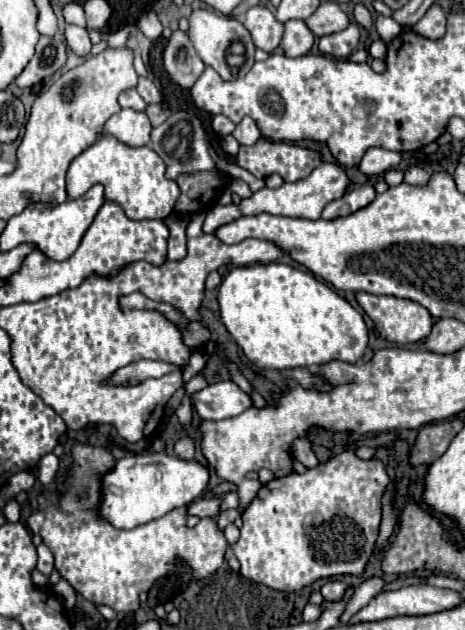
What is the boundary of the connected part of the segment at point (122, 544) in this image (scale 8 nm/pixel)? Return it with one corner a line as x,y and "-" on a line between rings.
77,444
71,450
73,454
73,468
69,476
65,478
67,492
63,496
53,496
49,492
43,492
37,500
39,506
31,516
27,518
27,528
43,538
43,544
53,552
55,558
55,570
61,574
63,580
67,580
83,598
91,600
93,604
107,604
115,612
135,612
139,608
139,594
151,588
151,584
171,572
177,558
183,558
193,568
195,578
205,578
207,574
213,574
221,564
227,548
227,540
223,532
217,530
217,524
211,518
199,520
195,528
187,528
185,520
185,508
175,508
167,516
147,522
143,526
131,528
131,530
117,530
111,524
97,518
97,502
99,502
99,478
113,468
115,458
111,452
103,446
85,446

